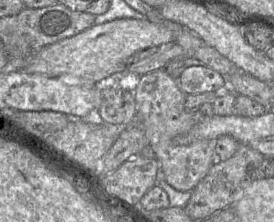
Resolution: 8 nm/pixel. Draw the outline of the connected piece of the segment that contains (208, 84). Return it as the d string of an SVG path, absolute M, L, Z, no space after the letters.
M206 65L187 67L175 80L186 95L226 89L224 76Z

